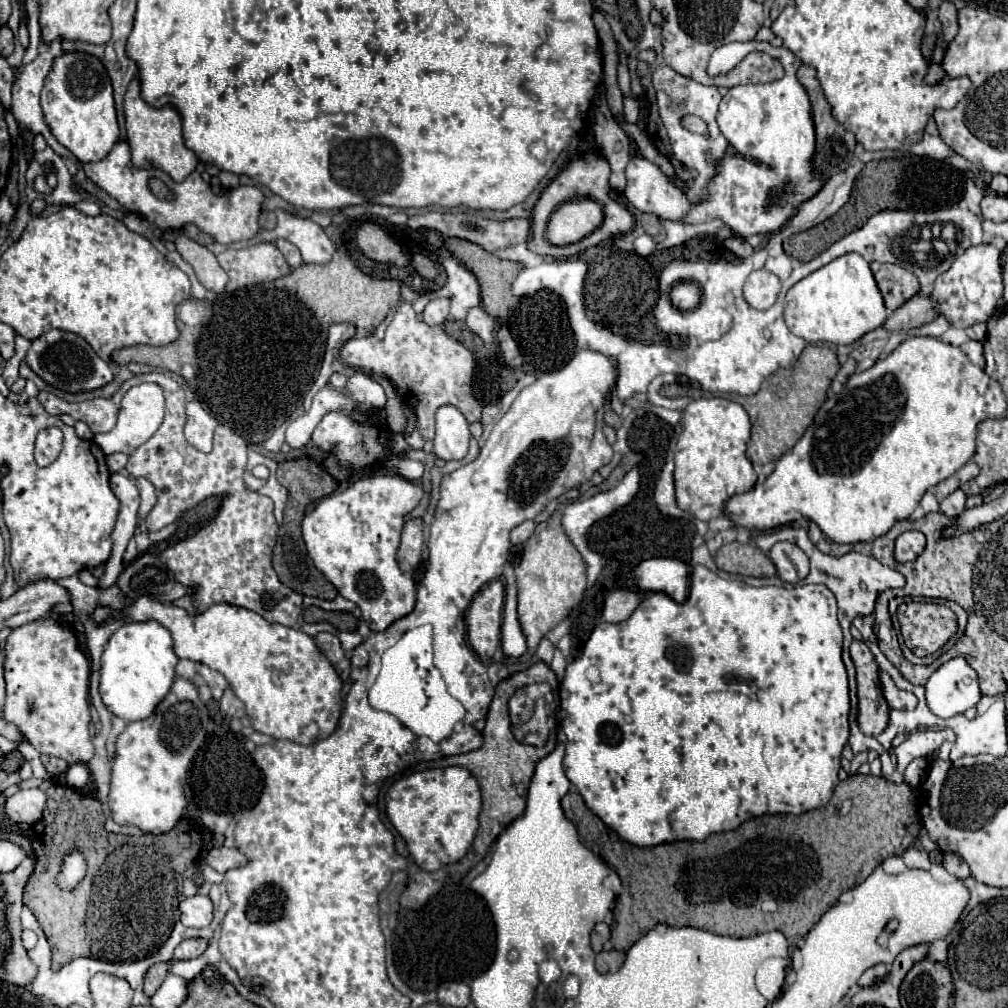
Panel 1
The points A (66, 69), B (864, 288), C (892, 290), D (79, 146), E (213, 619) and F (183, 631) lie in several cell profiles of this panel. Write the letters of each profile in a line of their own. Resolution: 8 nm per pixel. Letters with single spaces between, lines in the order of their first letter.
A D
B
C
E F

